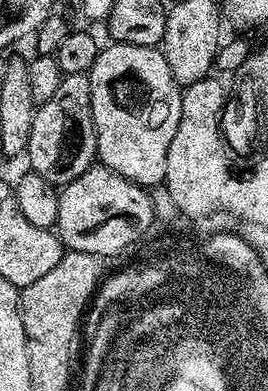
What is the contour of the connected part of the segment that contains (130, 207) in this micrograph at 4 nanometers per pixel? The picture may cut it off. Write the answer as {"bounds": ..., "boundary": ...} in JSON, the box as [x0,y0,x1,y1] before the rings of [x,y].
{"bounds":[55,164,155,260],"boundary":[[[100,164],[90,166],[83,176],[60,187],[57,199],[59,216],[55,233],[65,250],[91,252],[109,260],[112,254],[123,253],[155,226],[150,191]]]}

